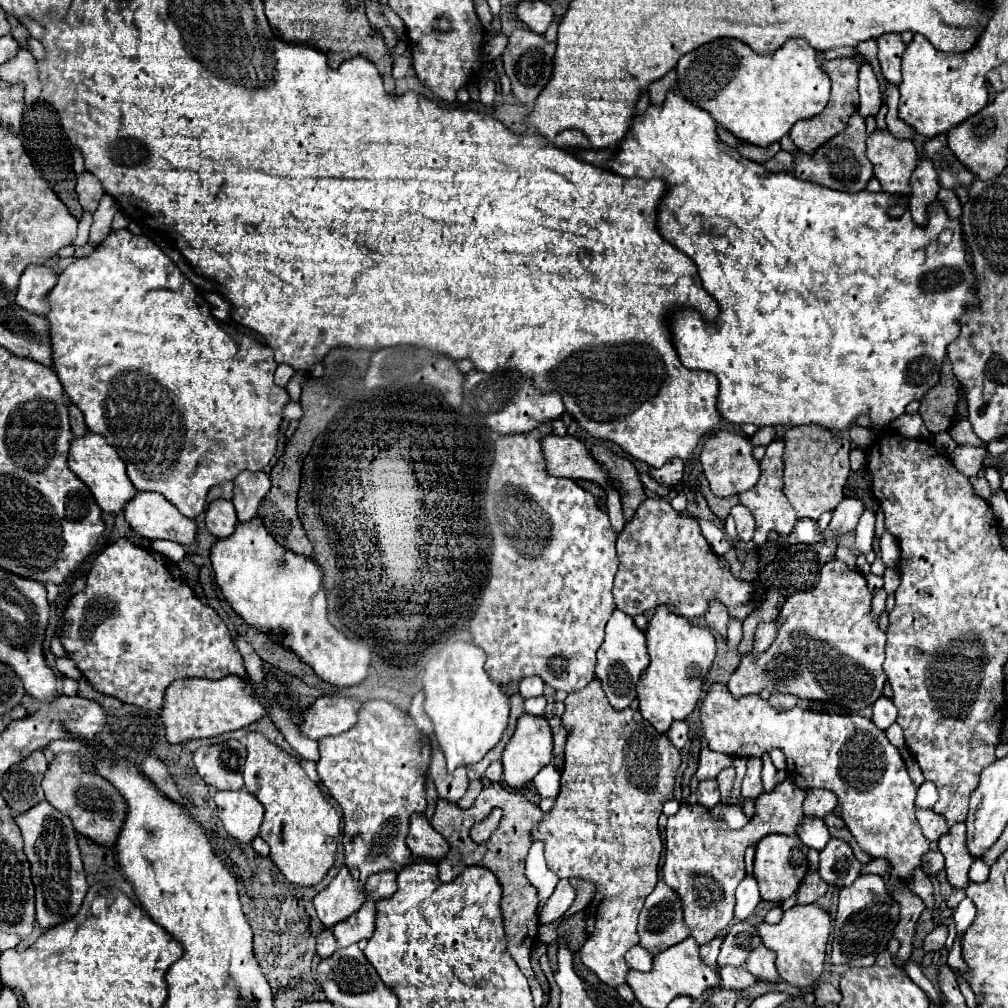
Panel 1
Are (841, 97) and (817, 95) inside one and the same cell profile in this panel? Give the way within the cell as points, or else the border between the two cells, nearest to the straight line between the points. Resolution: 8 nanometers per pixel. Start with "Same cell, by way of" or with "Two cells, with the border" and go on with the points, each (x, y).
Two cells, with the border (789, 135), (790, 130), (800, 120), (809, 120), (814, 118), (814, 116), (818, 116), (828, 105), (831, 94), (831, 78), (822, 68), (821, 58)

